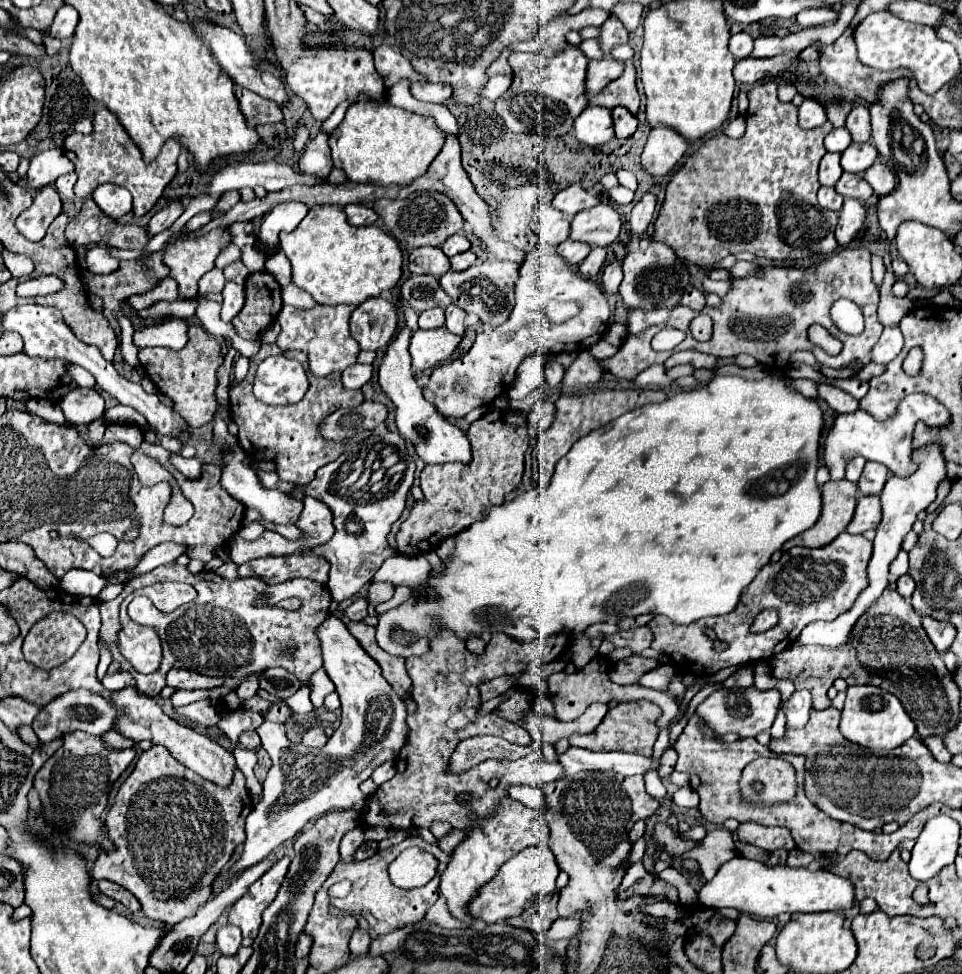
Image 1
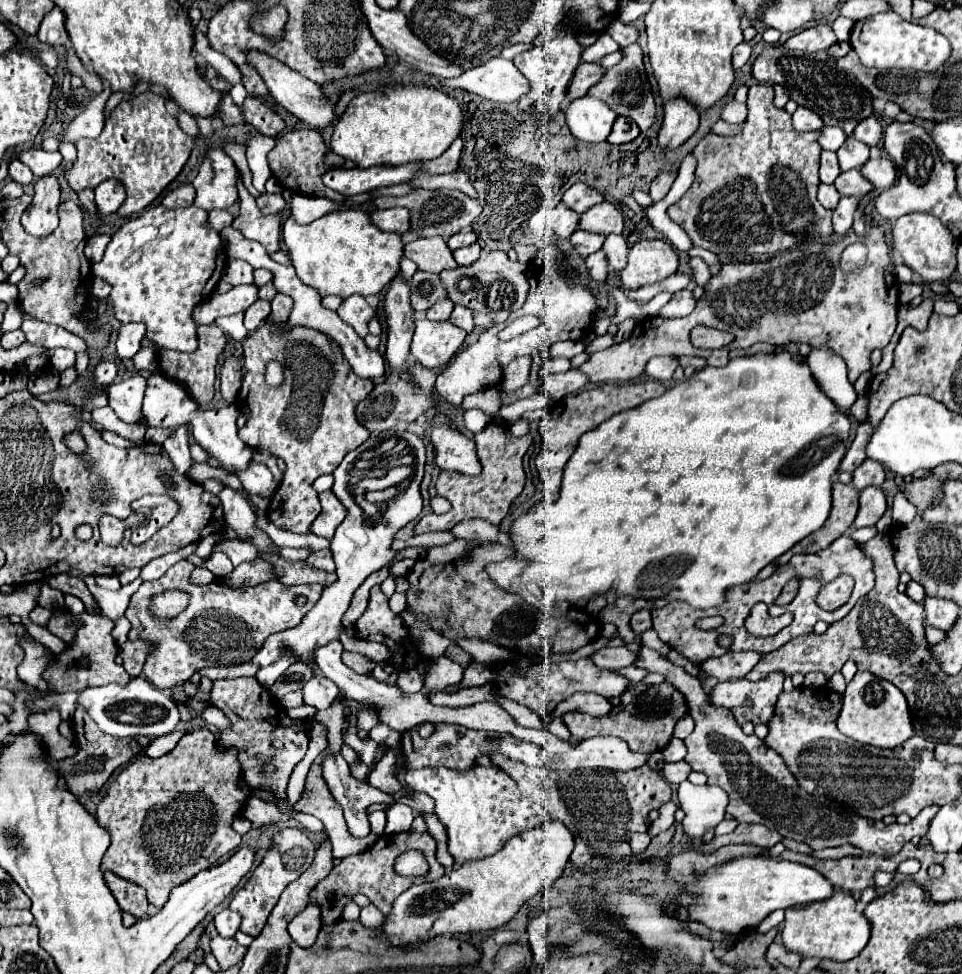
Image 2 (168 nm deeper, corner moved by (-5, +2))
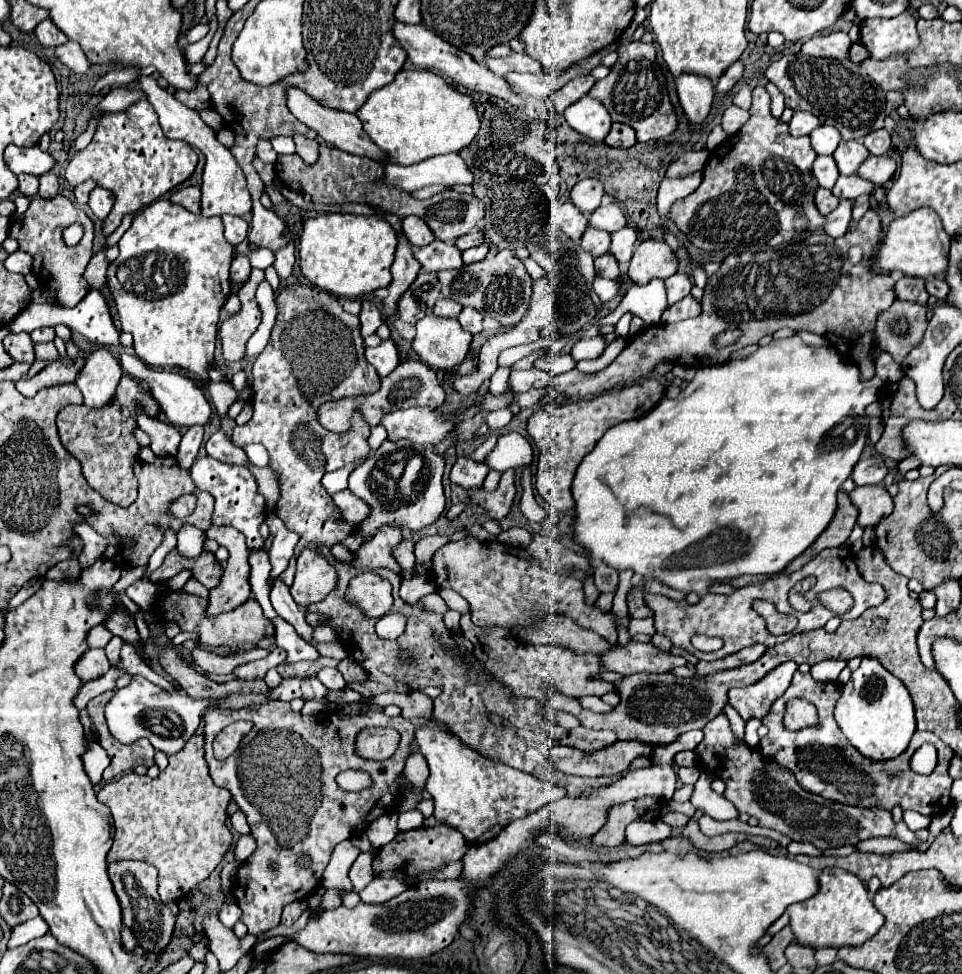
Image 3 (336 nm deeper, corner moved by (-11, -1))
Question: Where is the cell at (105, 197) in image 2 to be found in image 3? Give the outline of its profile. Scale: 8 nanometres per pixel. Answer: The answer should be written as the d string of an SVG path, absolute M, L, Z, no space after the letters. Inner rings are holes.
M95 187L89 195L89 207L99 219L105 219L109 215L109 211L113 209L113 203L115 203L113 191L107 191L103 187Z

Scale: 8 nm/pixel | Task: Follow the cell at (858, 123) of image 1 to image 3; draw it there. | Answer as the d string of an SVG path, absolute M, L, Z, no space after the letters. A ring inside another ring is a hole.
M877 129L877 131L871 131L869 135L865 135L863 143L871 155L885 155L891 147L891 135L887 129Z

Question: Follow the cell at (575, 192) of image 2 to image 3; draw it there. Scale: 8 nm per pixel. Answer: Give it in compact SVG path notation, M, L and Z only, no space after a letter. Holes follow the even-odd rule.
M583 179L575 183L571 189L571 201L577 209L581 209L585 215L591 215L593 209L601 205L603 199L603 183L599 179Z

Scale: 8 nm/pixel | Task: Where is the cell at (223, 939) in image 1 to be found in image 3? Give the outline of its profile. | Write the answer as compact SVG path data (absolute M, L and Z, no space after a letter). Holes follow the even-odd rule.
M231 903L231 905L223 905L221 907L221 913L219 913L219 921L225 925L225 927L233 927L241 917L241 909L237 907L237 903Z

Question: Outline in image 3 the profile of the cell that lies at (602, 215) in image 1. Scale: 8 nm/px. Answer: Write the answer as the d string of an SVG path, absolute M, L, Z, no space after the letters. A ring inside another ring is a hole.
M605 203L605 205L597 207L591 213L589 225L593 229L603 229L607 233L615 233L615 231L619 231L619 229L623 229L627 225L627 219L625 219L623 211L615 203Z

